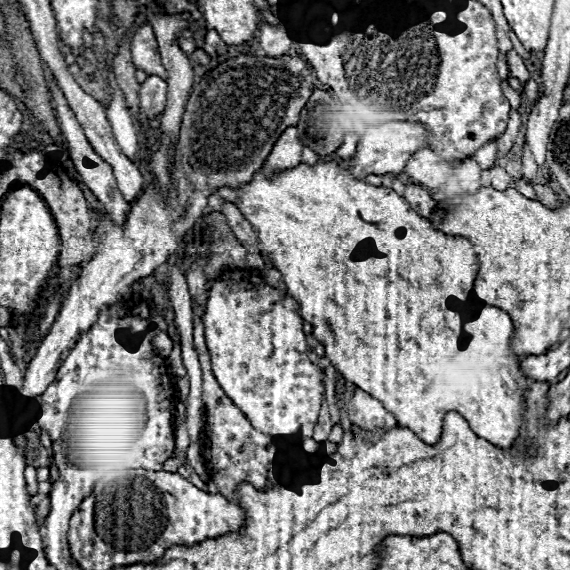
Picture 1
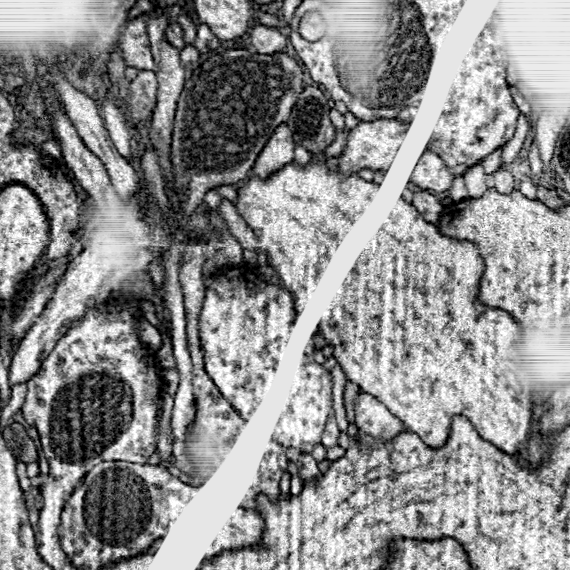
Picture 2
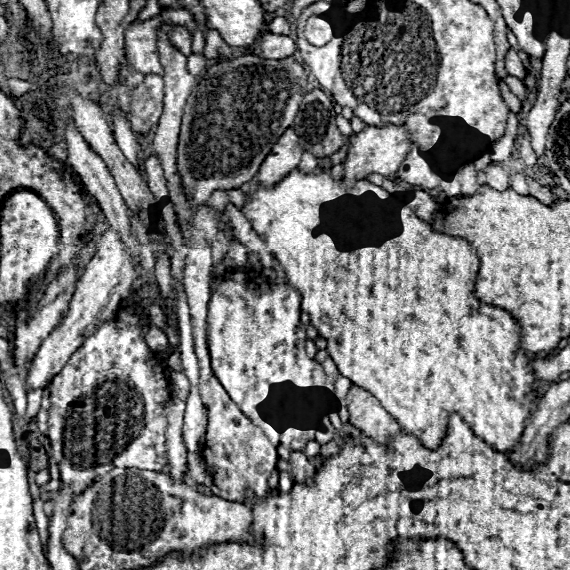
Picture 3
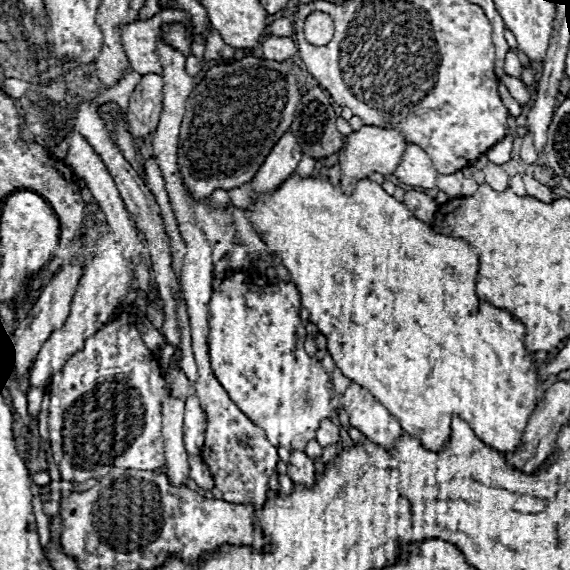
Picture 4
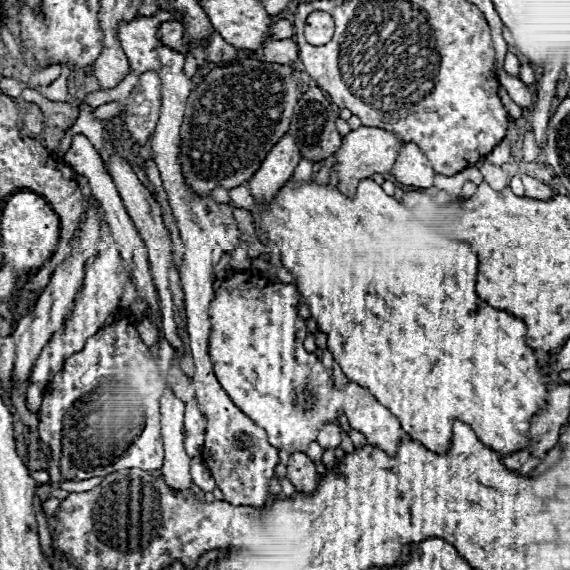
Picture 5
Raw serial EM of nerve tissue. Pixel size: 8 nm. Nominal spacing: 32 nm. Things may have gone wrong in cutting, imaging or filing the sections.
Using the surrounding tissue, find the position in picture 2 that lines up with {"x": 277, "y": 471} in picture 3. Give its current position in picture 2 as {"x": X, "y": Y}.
{"x": 288, "y": 477}

